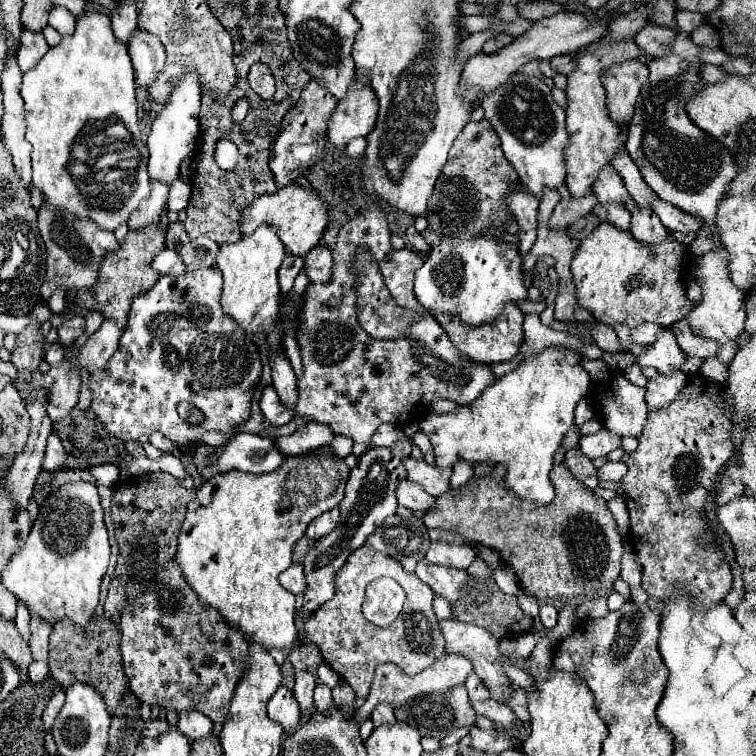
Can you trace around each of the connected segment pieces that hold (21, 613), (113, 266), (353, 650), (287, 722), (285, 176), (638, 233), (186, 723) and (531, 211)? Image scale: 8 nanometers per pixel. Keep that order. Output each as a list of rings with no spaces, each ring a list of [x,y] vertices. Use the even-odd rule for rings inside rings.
[[[19,604],[19,608],[17,608],[17,618],[15,618],[15,626],[17,626],[17,630],[19,630],[19,634],[21,634],[21,638],[23,638],[25,642],[29,642],[29,636],[31,636],[29,620],[31,620],[29,610],[25,608],[25,604]]]
[[[159,224],[141,228],[141,232],[129,232],[125,244],[117,252],[111,252],[109,256],[105,256],[105,260],[101,262],[97,286],[77,292],[75,304],[89,312],[101,312],[103,318],[113,318],[117,326],[125,330],[133,298],[151,290],[159,280],[159,272],[151,268],[151,260],[163,248],[165,248],[165,232],[159,230]]]
[[[361,546],[347,558],[341,572],[335,574],[335,596],[329,602],[321,604],[313,614],[309,614],[305,618],[303,628],[307,638],[321,650],[325,662],[345,682],[351,684],[357,698],[367,698],[373,680],[373,670],[377,664],[393,662],[405,674],[417,674],[429,668],[441,656],[445,656],[445,638],[439,630],[439,620],[433,612],[433,598],[435,592],[415,574],[405,572],[405,568],[401,568],[401,562]],[[381,576],[395,578],[407,592],[403,614],[389,628],[377,628],[375,624],[365,620],[361,612],[365,586]]]
[[[279,686],[267,704],[267,716],[273,722],[281,724],[285,732],[293,732],[299,724],[299,708],[297,700],[293,698],[293,692],[285,686]]]
[[[311,80],[303,92],[297,104],[285,114],[281,124],[281,134],[277,136],[273,148],[271,148],[271,160],[269,168],[273,172],[273,178],[277,180],[277,186],[289,186],[295,182],[297,176],[305,174],[311,166],[315,166],[323,156],[325,136],[327,136],[327,124],[331,114],[337,108],[337,100],[333,94],[325,88],[323,80]]]
[[[639,208],[631,216],[631,236],[645,246],[655,246],[669,238],[669,230],[661,224],[655,212]]]
[[[193,710],[193,712],[181,712],[181,714],[179,714],[179,724],[177,724],[177,728],[179,728],[179,732],[181,732],[183,736],[187,736],[191,742],[195,742],[195,740],[211,734],[213,722],[211,722],[205,714]]]
[[[515,192],[513,196],[509,196],[507,200],[511,214],[515,216],[517,224],[519,224],[519,254],[527,256],[527,252],[531,250],[535,236],[537,236],[537,208],[539,208],[539,200],[529,194],[529,192]]]

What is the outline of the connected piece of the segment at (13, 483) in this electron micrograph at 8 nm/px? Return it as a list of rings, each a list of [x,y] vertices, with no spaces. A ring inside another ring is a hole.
[[[37,390],[33,398],[25,398],[27,412],[31,416],[31,434],[25,446],[25,452],[21,452],[11,468],[7,470],[3,484],[7,492],[11,494],[13,502],[19,508],[27,508],[37,474],[41,470],[41,462],[45,456],[47,438],[51,434],[51,420],[45,412],[45,392]]]

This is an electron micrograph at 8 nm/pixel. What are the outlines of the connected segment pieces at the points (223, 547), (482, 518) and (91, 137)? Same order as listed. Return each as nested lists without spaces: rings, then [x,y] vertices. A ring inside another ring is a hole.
[[[309,452],[309,454],[301,454],[301,456],[295,456],[295,458],[287,458],[285,464],[281,464],[281,468],[277,468],[277,472],[271,472],[271,474],[245,474],[245,472],[225,472],[225,474],[217,474],[213,476],[211,480],[207,480],[199,490],[197,490],[197,496],[195,500],[191,500],[187,504],[187,516],[183,520],[183,526],[181,526],[181,532],[179,532],[179,548],[177,548],[177,554],[175,554],[175,560],[183,572],[183,578],[189,582],[189,586],[195,590],[195,594],[199,596],[199,600],[205,604],[205,606],[211,606],[215,608],[223,620],[231,626],[231,628],[237,628],[245,634],[245,638],[251,638],[253,636],[253,642],[263,646],[265,650],[269,648],[279,648],[283,652],[291,652],[295,646],[297,646],[297,628],[295,628],[295,596],[289,594],[277,580],[277,576],[287,570],[291,566],[291,554],[293,554],[293,544],[305,534],[305,528],[307,524],[319,516],[319,512],[327,512],[331,508],[335,508],[341,498],[343,498],[343,490],[345,490],[345,480],[349,476],[349,466],[343,462],[343,458],[333,458],[333,456],[317,456],[315,452]]]
[[[563,464],[553,466],[549,474],[555,486],[555,498],[547,506],[513,496],[501,476],[505,476],[505,468],[495,466],[477,480],[477,486],[475,480],[469,480],[463,488],[439,496],[437,508],[423,516],[425,526],[451,530],[467,542],[495,548],[515,570],[521,588],[541,604],[551,604],[561,610],[563,606],[577,606],[601,596],[607,598],[621,572],[625,540],[605,502],[581,482],[573,480],[573,474]]]
[[[87,12],[77,18],[75,34],[63,36],[61,44],[37,62],[31,74],[23,74],[21,90],[25,102],[25,138],[31,142],[33,186],[41,190],[47,204],[59,212],[69,212],[81,220],[93,220],[105,230],[115,230],[125,224],[141,200],[149,196],[147,174],[147,144],[141,140],[137,118],[133,64],[125,44],[117,44],[111,30],[111,20],[99,12]],[[139,158],[141,170],[115,170],[121,160]]]

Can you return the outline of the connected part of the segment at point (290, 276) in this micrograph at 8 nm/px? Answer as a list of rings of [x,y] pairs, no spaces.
[[[291,254],[285,256],[285,260],[279,268],[279,284],[281,284],[283,296],[287,296],[287,292],[291,292],[293,282],[295,282],[301,268],[303,268],[303,258],[301,256],[291,256]]]

